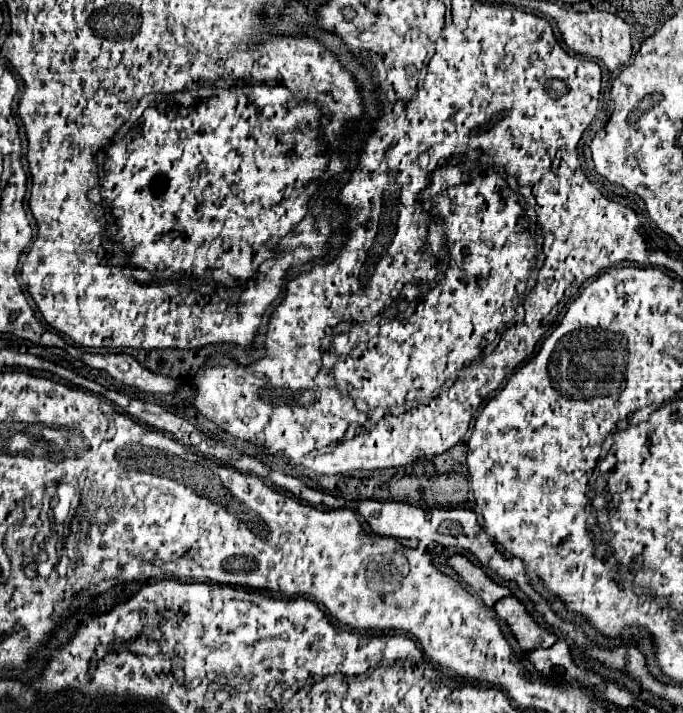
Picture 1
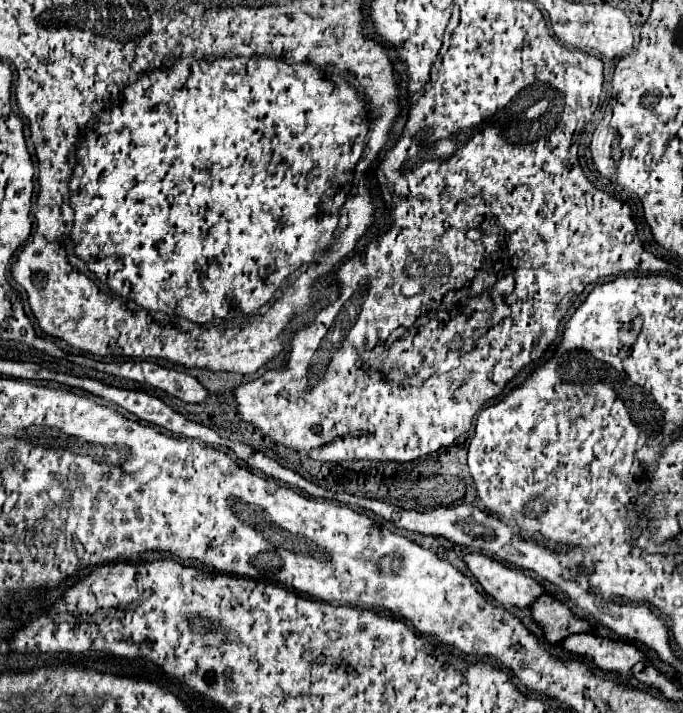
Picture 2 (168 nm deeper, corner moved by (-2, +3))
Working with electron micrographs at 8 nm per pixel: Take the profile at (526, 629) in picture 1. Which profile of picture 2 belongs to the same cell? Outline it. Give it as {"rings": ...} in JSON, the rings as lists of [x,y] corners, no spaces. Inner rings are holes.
{"rings":[[[552,594],[540,596],[532,606],[532,616],[534,620],[542,626],[546,640],[550,644],[558,644],[570,634],[580,634],[580,632],[592,632],[594,626],[586,618],[578,618],[570,612],[570,608],[562,602],[558,602]]]}

